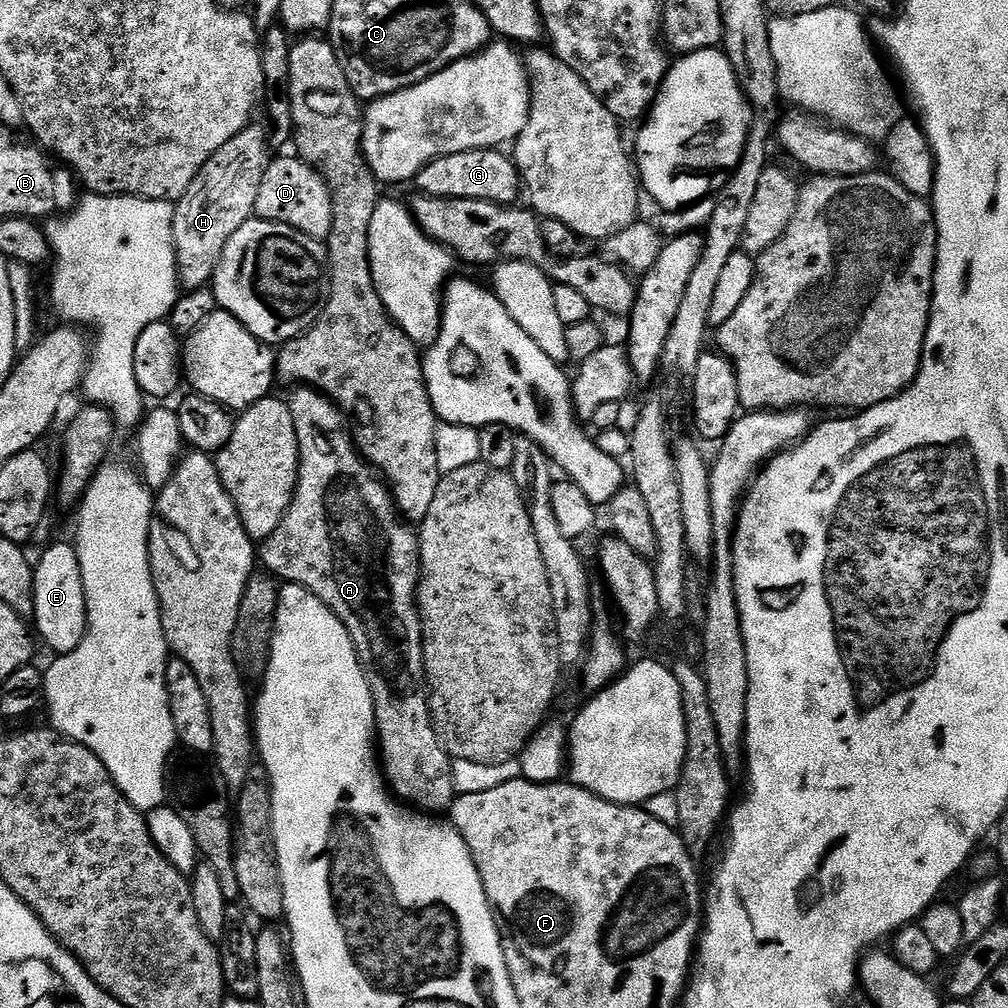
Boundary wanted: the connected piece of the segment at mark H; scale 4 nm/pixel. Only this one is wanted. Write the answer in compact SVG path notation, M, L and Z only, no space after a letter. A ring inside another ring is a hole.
M249 123L222 150L218 150L202 166L202 170L190 182L186 194L175 201L174 250L176 274L185 289L205 287L216 273L218 262L226 242L254 216L254 202L258 198L258 182L262 182L264 167L270 159L270 136L263 123Z

